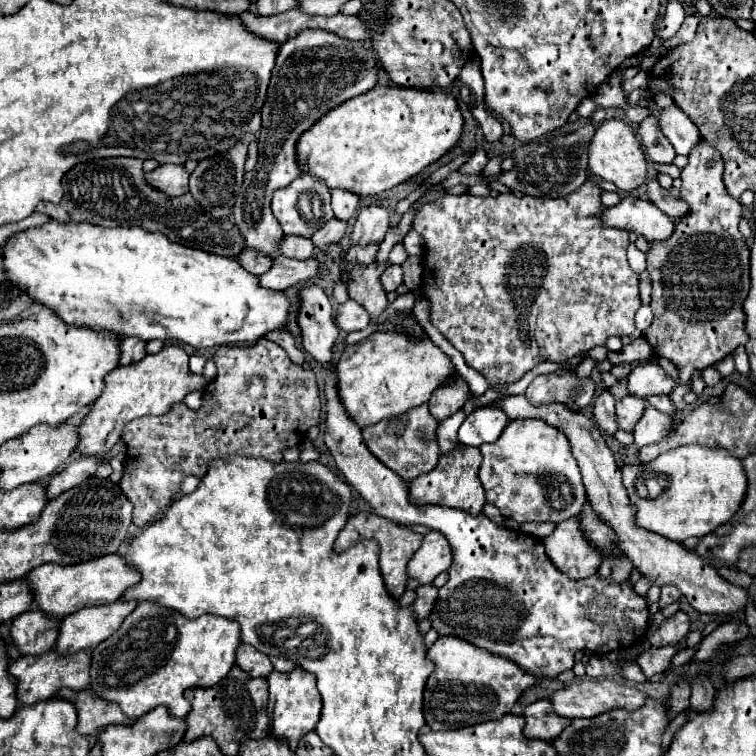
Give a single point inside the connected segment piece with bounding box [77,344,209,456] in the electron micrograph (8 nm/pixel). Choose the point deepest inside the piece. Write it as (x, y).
(152, 385)

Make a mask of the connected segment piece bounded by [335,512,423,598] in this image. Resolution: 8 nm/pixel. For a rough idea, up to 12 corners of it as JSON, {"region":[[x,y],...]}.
{"region":[[373,512],[353,514],[335,550],[371,538],[393,598],[407,586],[407,562],[423,534]]}

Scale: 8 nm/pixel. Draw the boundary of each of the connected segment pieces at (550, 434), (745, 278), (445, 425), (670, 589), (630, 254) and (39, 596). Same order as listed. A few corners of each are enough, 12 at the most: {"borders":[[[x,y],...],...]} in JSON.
{"borders":[[[511,420],[481,446],[479,480],[505,518],[579,516],[567,436]],[[693,146],[691,206],[651,244],[653,352],[689,384],[749,336],[743,206]],[[459,410],[439,422],[437,442],[443,454],[459,444],[457,430],[465,420]],[[673,584],[661,588],[661,606],[679,600],[681,592]],[[635,248],[627,250],[629,266],[635,268],[637,274],[645,270],[645,254]],[[121,554],[39,566],[27,580],[53,618],[111,604],[141,580]]]}

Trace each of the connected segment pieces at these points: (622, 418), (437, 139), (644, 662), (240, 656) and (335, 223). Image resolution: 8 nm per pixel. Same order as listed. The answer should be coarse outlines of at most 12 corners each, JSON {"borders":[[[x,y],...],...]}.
{"borders":[[[625,396],[617,402],[617,422],[625,432],[633,432],[647,402]],[[377,86],[299,138],[329,188],[381,194],[459,144],[441,90]],[[677,646],[649,648],[637,664],[651,678],[669,668]],[[241,644],[237,664],[251,676],[269,676],[265,654]],[[331,218],[311,236],[317,248],[339,242],[347,232],[347,222]]]}

